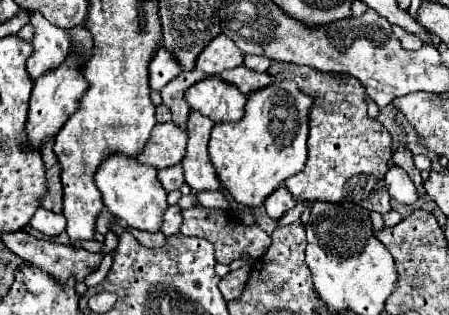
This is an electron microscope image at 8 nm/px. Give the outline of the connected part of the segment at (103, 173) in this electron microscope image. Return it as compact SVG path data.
M125 154L107 156L99 170L95 172L95 186L103 196L103 204L111 214L125 220L131 228L157 232L163 222L163 212L167 210L167 192L157 180L157 168L137 162L137 158L127 158Z

